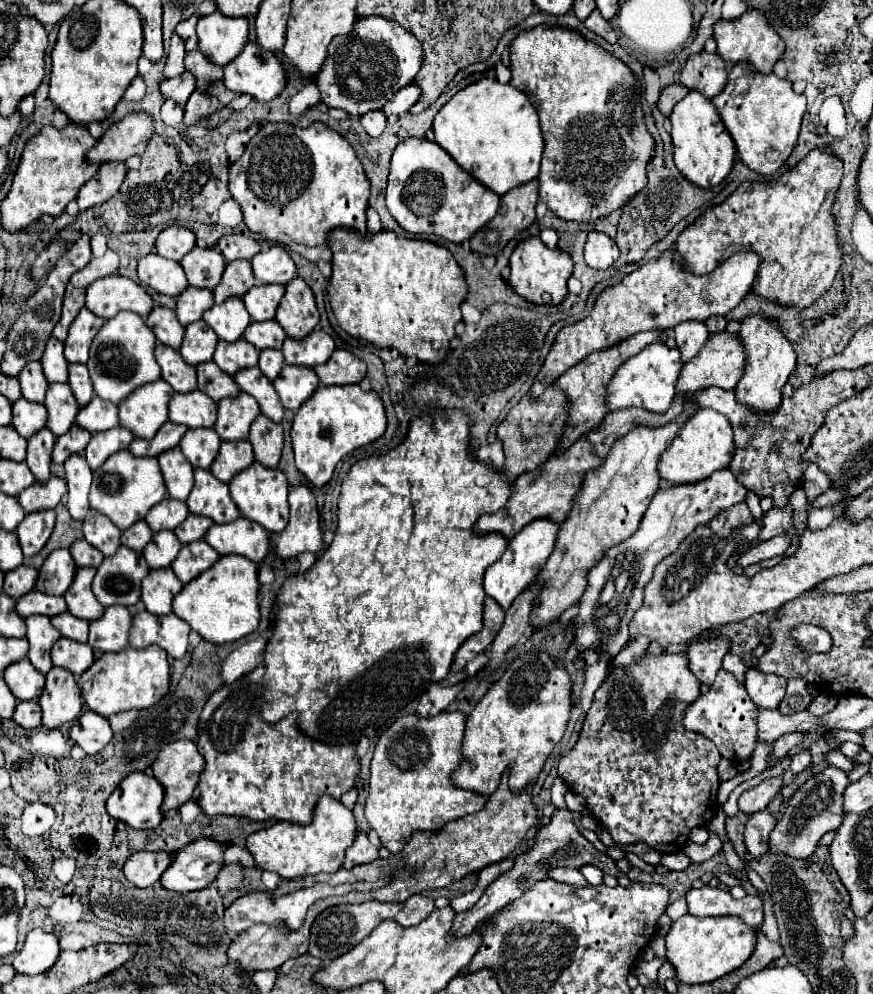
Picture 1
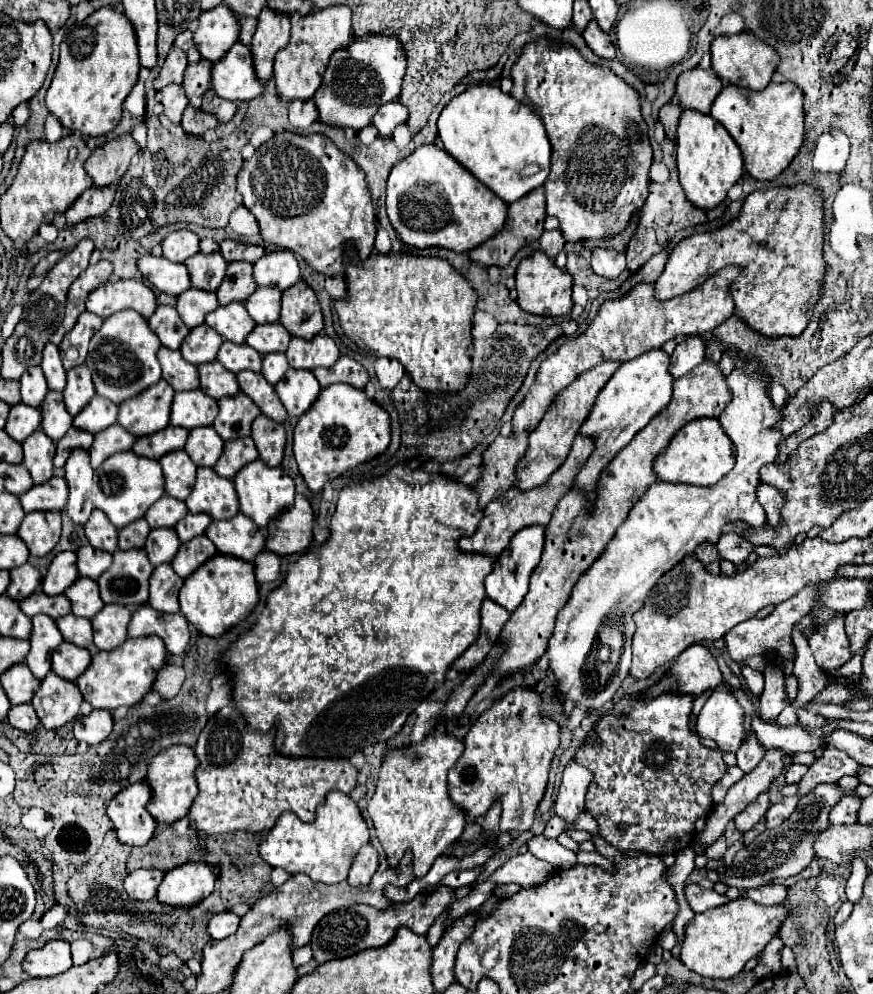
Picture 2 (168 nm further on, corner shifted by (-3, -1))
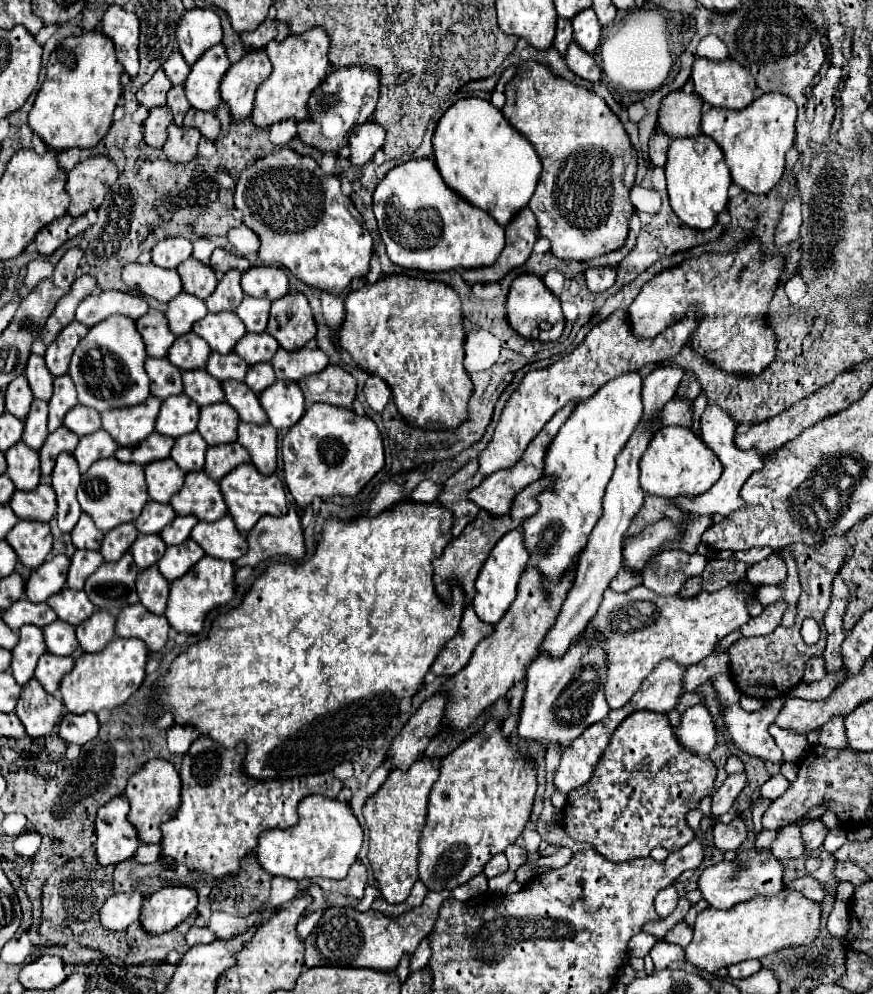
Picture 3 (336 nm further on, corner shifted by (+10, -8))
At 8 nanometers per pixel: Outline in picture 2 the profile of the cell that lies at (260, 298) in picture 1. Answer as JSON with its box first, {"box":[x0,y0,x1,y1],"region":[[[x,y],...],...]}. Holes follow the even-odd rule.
{"box":[246,286,282,324],"region":[[[258,286],[250,298],[246,300],[246,308],[256,324],[272,324],[280,316],[280,296],[282,292],[278,288],[266,288]]]}

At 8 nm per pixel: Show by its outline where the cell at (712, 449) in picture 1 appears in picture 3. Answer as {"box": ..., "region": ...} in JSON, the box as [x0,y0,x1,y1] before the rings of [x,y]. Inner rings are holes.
{"box":[641,427,721,499],"region":[[[663,427],[655,433],[649,449],[641,459],[641,487],[649,495],[659,495],[667,499],[675,497],[695,497],[705,493],[721,477],[719,459],[707,451],[705,443],[687,427]]]}

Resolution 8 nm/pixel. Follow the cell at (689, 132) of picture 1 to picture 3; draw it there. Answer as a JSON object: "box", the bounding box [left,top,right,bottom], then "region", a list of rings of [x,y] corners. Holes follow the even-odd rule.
{"box":[665,133,731,231],"region":[[[703,133],[697,137],[671,141],[665,175],[667,175],[669,201],[675,215],[691,229],[697,231],[711,229],[717,223],[717,215],[723,213],[727,207],[729,201],[727,191],[731,185],[731,175],[725,165],[721,147],[717,147],[717,143],[713,143],[713,139],[709,139]]]}

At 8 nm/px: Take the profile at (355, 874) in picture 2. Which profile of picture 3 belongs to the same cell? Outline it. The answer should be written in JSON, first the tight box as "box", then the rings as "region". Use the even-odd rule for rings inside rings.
{"box":[331,859,367,899],"region":[[[357,859],[357,863],[353,863],[353,867],[349,869],[349,875],[347,875],[345,879],[331,883],[331,891],[339,891],[339,893],[345,895],[345,897],[361,899],[365,885],[367,885],[367,869],[365,869],[365,865]]]}

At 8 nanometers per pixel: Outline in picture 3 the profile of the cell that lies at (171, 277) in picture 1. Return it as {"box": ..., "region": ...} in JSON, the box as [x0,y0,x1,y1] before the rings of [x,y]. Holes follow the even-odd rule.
{"box":[123,263,183,303],"region":[[[153,263],[125,265],[123,281],[129,289],[147,297],[155,297],[161,303],[169,303],[173,297],[177,297],[183,291],[177,271],[155,267]]]}

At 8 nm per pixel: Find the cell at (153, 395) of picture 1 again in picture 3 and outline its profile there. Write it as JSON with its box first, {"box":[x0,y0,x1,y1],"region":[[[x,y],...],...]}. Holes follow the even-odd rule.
{"box":[101,397,161,447],"region":[[[147,397],[141,405],[109,409],[101,413],[103,429],[121,445],[131,447],[133,443],[141,443],[149,433],[155,431],[155,419],[159,413],[161,401],[157,397]]]}

